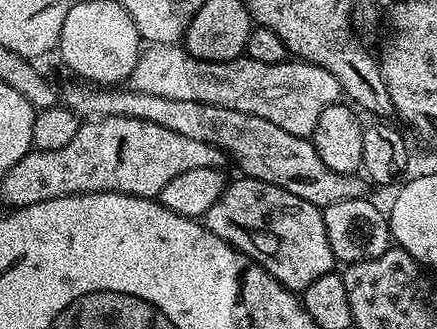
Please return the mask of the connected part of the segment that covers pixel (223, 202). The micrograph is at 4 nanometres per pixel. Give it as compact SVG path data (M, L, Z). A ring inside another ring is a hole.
M249 178L231 179L224 194L206 211L204 223L212 234L224 238L236 250L252 258L285 288L301 294L316 278L335 271L332 246L328 246L328 230L324 230L322 209L288 194L275 184Z

